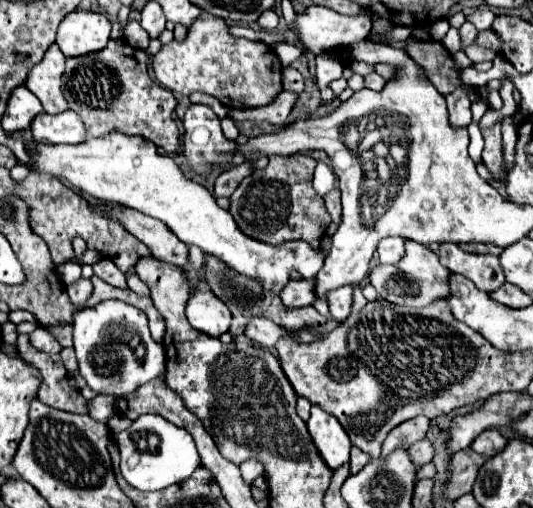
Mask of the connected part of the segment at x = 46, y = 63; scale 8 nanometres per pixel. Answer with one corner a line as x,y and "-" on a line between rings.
53,43
43,59
31,67
25,87
41,101
47,113
61,113
67,107
67,101
61,93
61,73
65,65
65,55
61,53
59,45

